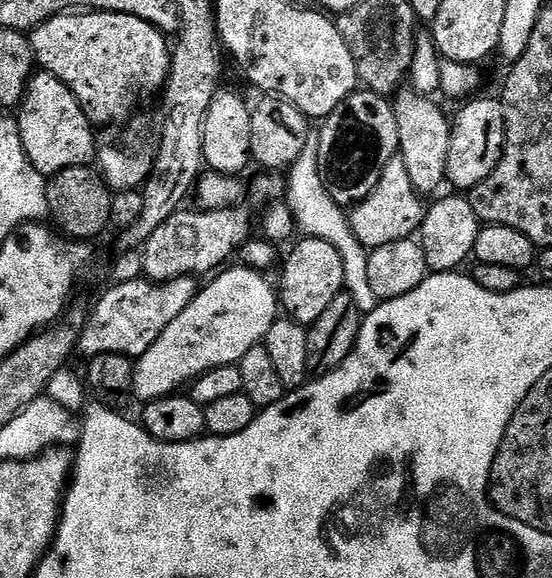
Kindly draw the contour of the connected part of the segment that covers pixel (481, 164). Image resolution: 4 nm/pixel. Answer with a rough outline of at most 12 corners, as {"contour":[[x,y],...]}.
{"contour":[[499,97],[451,119],[446,182],[470,192],[504,154]]}

